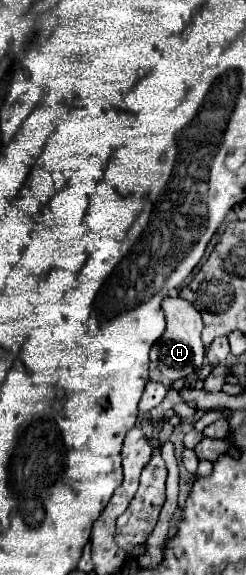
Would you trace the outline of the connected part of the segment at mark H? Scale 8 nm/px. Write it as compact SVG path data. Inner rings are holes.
M166 296L162 300L162 310L166 316L166 332L160 336L160 340L152 346L150 350L150 360L158 360L158 370L162 372L164 378L168 378L170 382L174 380L182 380L190 374L194 374L194 370L200 370L204 364L204 344L200 340L200 332L202 332L202 316L200 312L184 298L176 296Z

